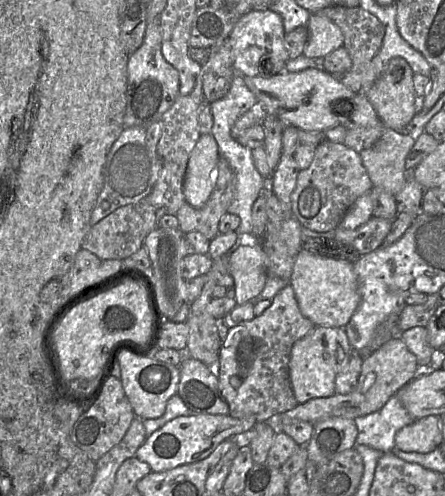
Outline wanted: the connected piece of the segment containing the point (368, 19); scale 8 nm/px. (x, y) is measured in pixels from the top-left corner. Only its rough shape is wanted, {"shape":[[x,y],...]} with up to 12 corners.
{"shape":[[360,6],[311,14],[341,29],[352,66],[332,75],[358,93],[382,45],[384,25]]}

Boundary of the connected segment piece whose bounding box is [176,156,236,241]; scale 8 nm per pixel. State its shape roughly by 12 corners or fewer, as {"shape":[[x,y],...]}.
{"shape":[[220,156],[205,206],[184,203],[176,212],[184,234],[211,241],[235,198],[235,174]]}

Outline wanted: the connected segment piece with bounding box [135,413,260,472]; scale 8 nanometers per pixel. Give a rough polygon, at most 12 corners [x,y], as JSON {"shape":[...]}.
{"shape":[[192,414],[148,436],[135,457],[153,472],[207,458],[255,417]]}

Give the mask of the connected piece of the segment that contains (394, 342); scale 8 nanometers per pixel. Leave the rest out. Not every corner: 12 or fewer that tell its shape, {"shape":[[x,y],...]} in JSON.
{"shape":[[398,336],[364,358],[356,389],[272,416],[274,427],[380,410],[418,374]]}

